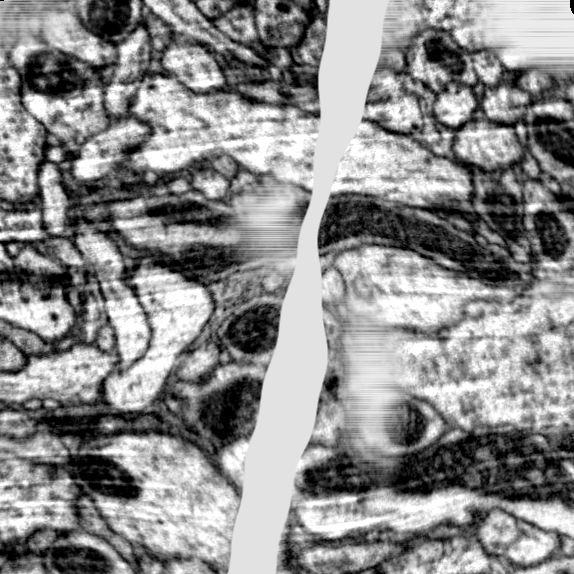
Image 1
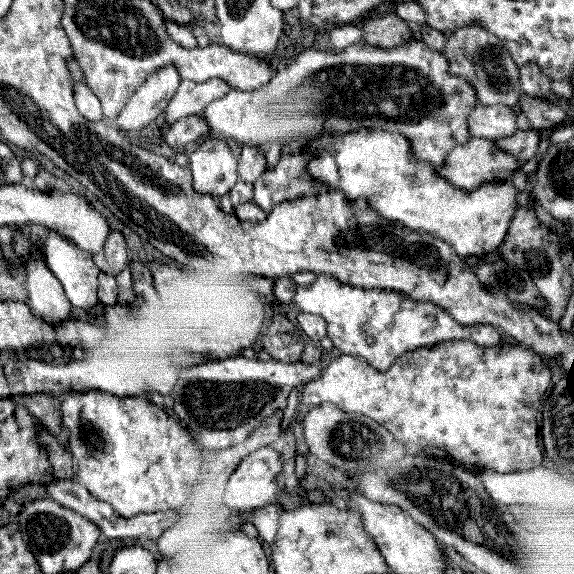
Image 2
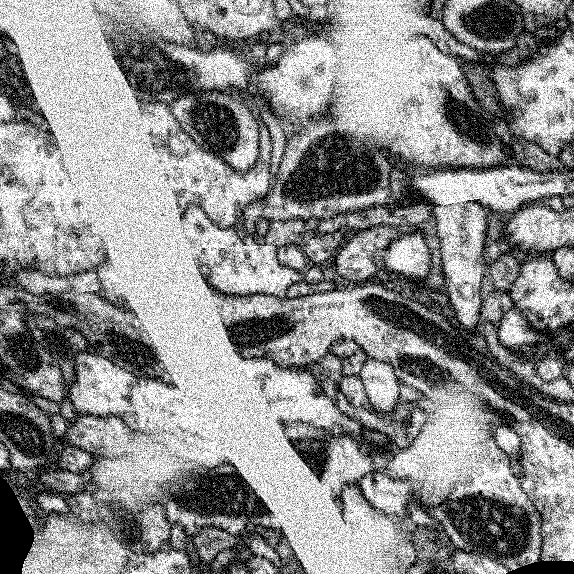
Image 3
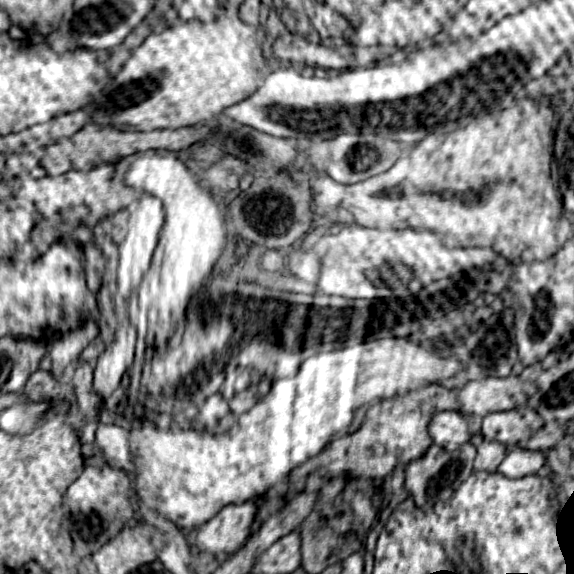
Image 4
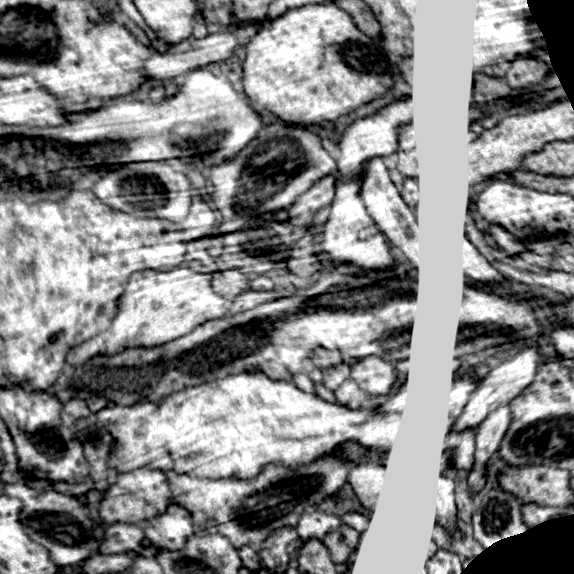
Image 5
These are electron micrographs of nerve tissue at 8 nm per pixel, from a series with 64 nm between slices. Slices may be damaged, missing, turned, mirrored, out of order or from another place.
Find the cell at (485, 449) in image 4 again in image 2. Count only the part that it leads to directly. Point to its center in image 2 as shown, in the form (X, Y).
(533, 83)

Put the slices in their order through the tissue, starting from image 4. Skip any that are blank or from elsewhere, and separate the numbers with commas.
4, 1, 5, 3, 2

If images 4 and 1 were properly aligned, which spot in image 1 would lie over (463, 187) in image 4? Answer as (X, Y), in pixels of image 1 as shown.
(491, 363)

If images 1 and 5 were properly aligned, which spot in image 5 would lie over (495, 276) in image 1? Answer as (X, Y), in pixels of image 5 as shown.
(91, 371)

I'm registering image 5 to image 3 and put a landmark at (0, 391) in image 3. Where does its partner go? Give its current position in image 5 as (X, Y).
(32, 491)

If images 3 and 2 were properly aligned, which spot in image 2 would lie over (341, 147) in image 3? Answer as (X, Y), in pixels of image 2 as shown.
(223, 420)

